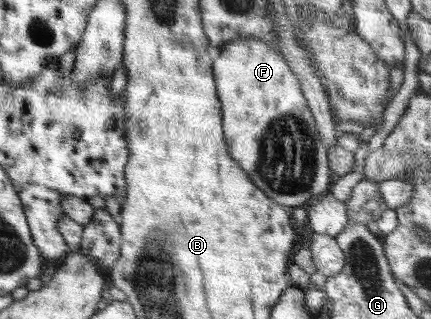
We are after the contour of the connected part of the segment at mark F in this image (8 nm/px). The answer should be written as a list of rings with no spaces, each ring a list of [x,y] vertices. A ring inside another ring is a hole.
[[[232,40],[214,54],[214,82],[222,109],[224,140],[232,160],[266,196],[285,207],[302,207],[310,198],[327,194],[334,177],[328,166],[327,149],[322,144],[313,114],[308,109],[297,76],[282,53],[262,40]]]

